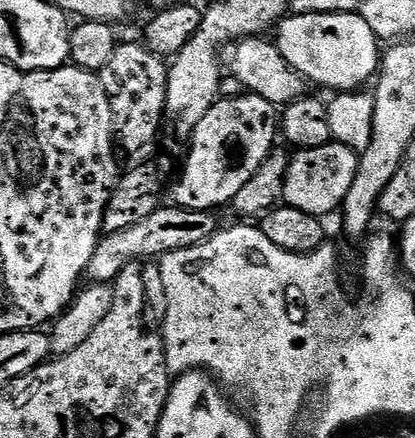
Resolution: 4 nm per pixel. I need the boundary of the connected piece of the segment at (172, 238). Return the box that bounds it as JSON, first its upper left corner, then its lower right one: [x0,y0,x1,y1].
[86,205,220,284]

